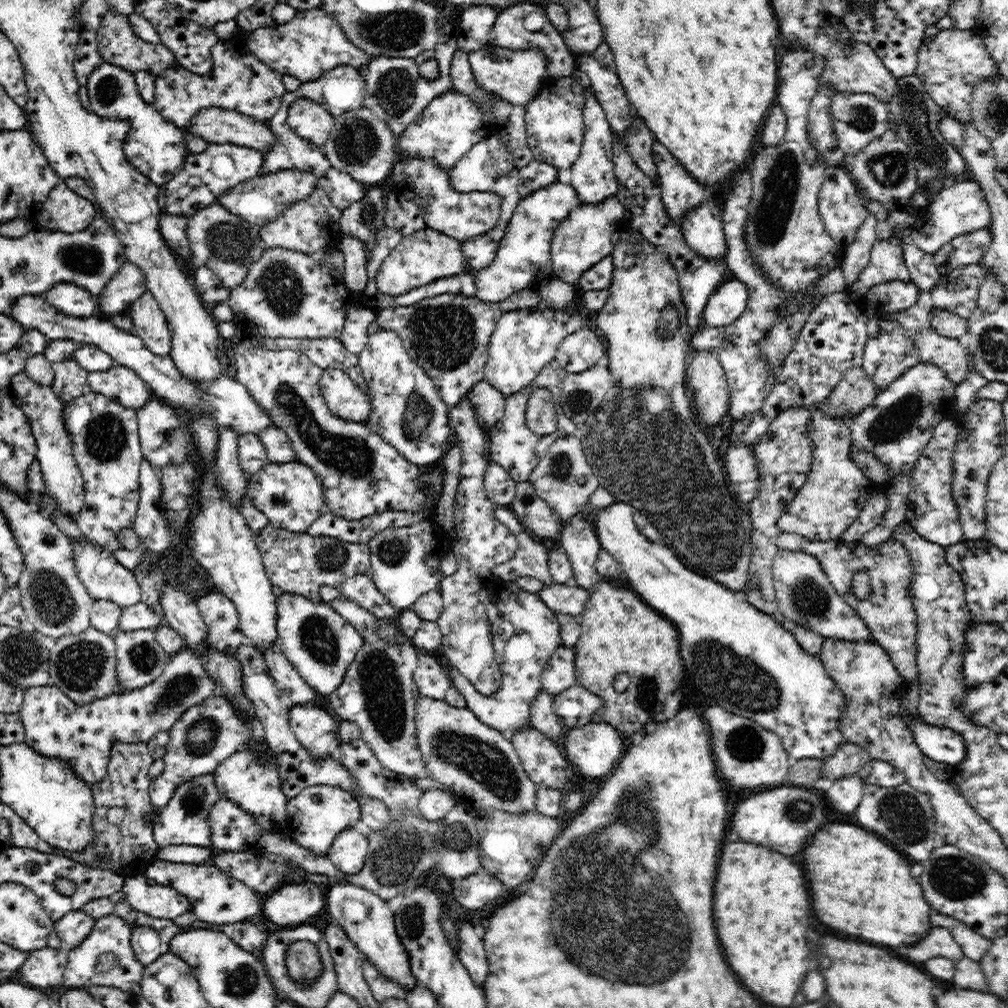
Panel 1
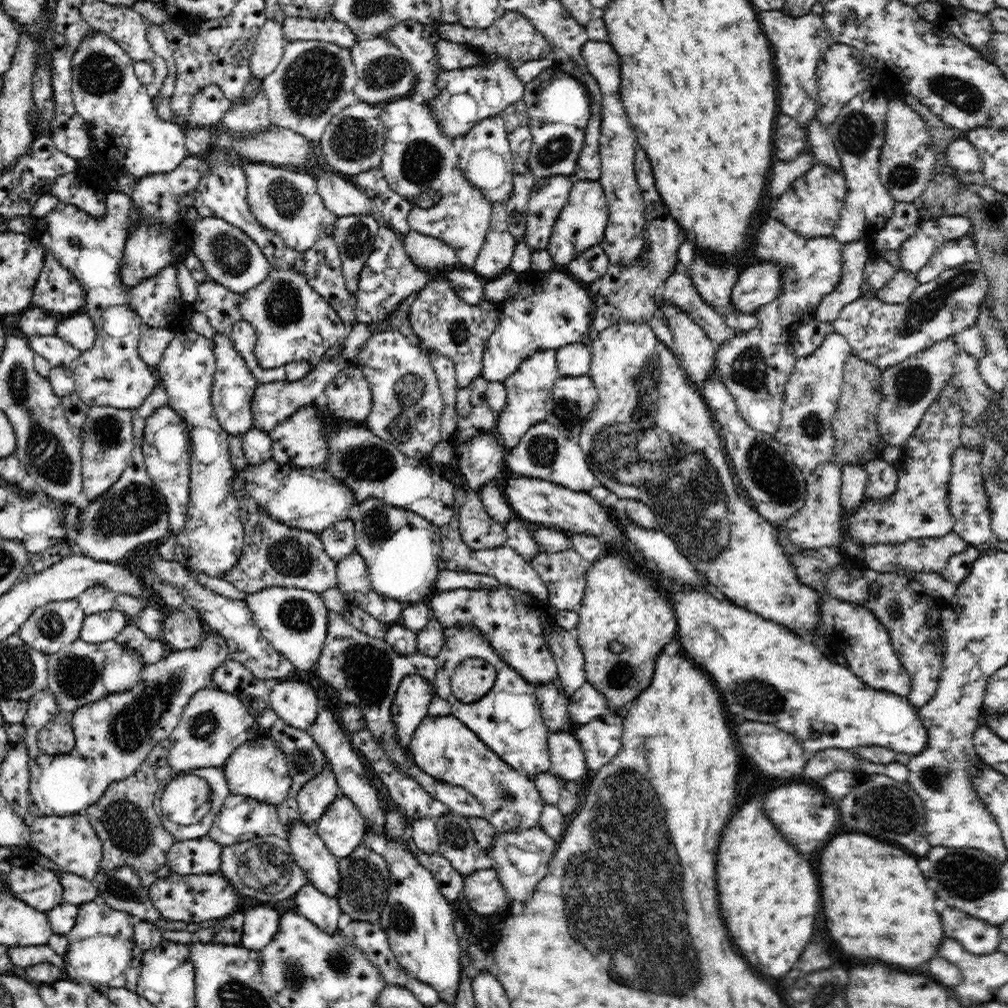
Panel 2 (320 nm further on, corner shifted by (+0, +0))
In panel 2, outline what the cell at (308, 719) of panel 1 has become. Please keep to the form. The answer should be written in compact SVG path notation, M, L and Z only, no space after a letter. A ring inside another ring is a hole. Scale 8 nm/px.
M278 681L269 694L272 711L286 724L308 731L318 718L318 696L304 682Z

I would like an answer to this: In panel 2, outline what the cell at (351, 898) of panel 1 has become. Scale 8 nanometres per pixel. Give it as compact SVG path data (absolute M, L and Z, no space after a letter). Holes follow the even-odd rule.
M300 820L291 822L285 839L290 845L292 857L300 865L309 882L318 887L318 890L324 894L337 900L337 894L339 893L339 860L329 852L320 835L312 832L310 825Z

